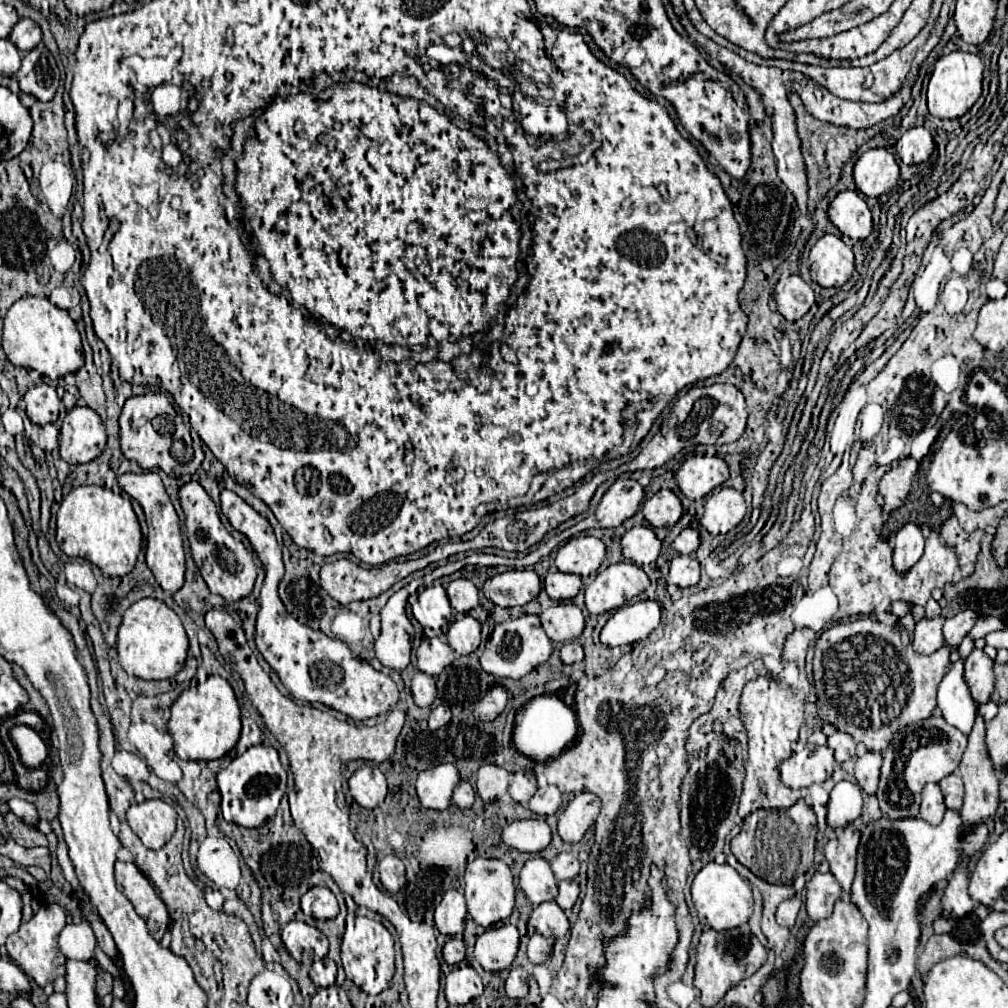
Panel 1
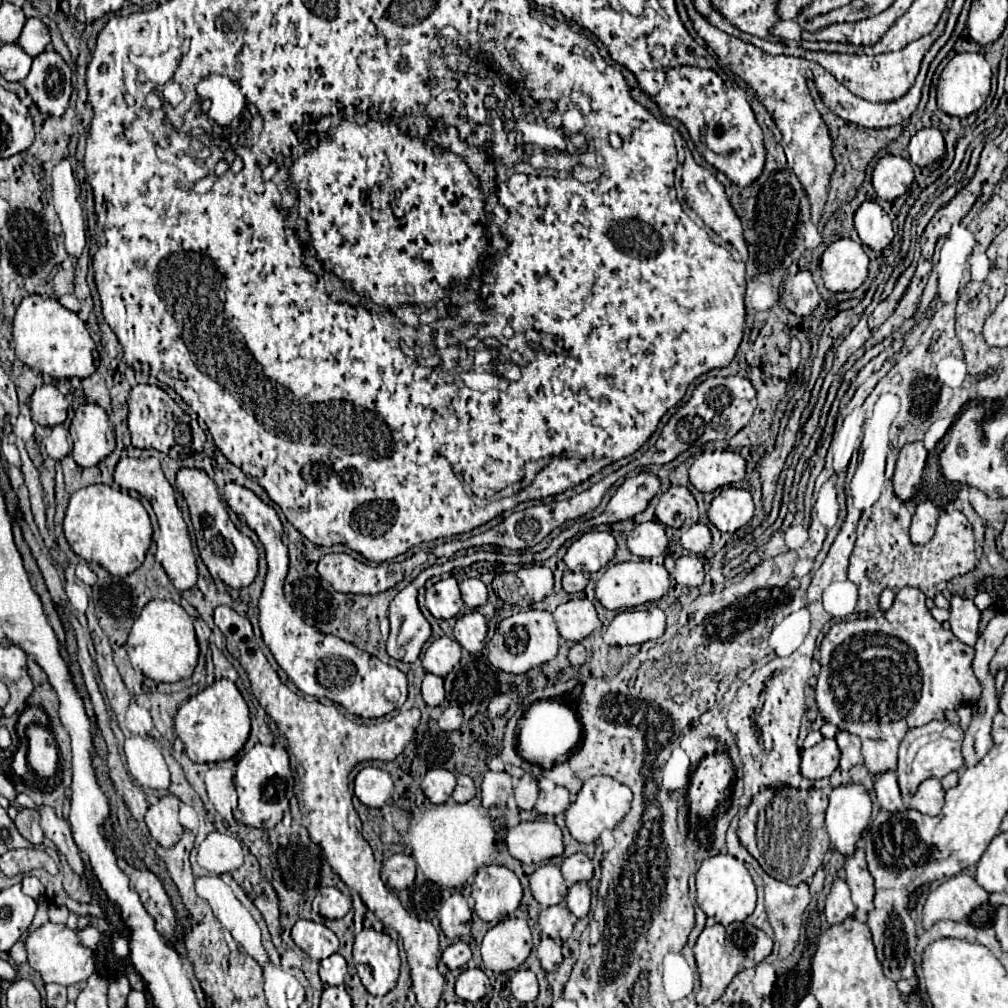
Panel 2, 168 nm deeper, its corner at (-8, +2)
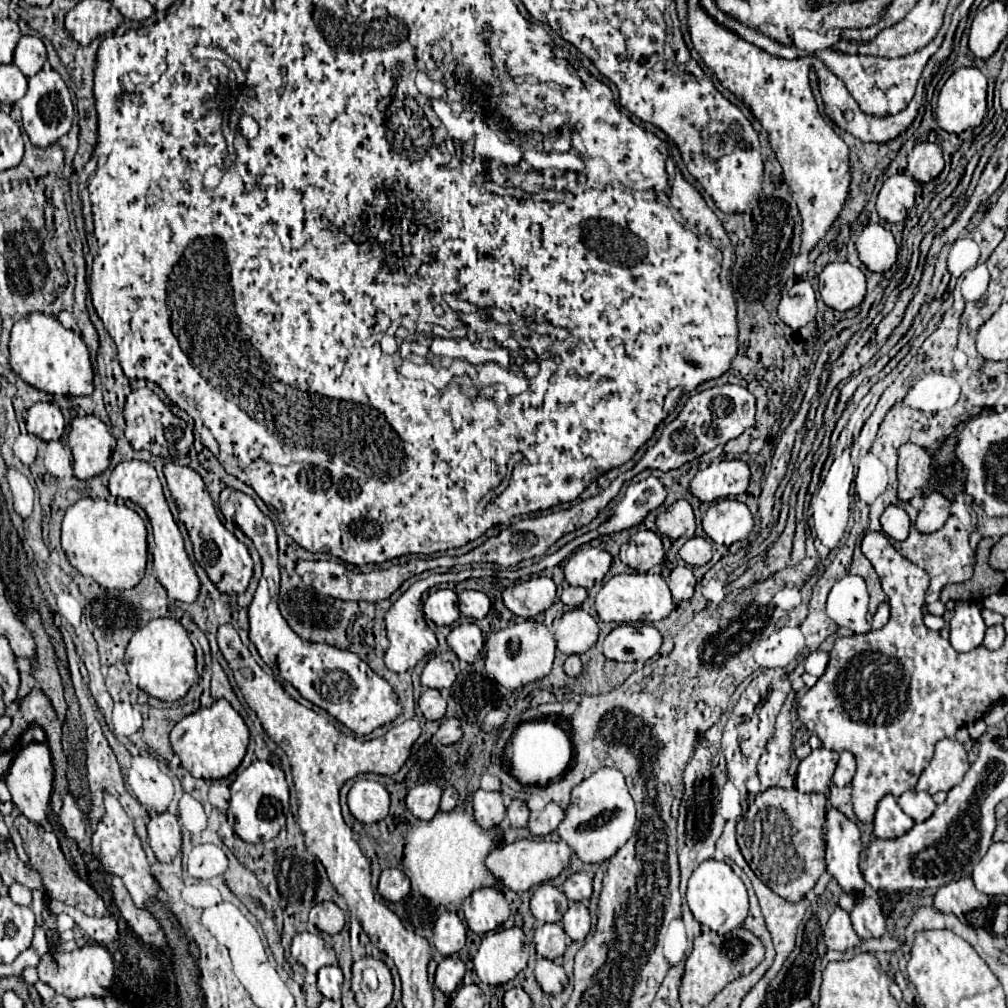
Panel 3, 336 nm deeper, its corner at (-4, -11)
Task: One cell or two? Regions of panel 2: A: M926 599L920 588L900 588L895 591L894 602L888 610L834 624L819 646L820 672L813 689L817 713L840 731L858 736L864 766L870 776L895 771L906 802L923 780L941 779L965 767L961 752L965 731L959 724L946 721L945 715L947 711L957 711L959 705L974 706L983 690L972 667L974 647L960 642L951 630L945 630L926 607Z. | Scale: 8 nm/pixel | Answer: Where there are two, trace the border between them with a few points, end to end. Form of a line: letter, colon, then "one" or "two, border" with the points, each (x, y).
A: two, border (945, 719), (933, 719), (923, 725), (912, 727), (905, 734), (898, 747), (895, 770)

